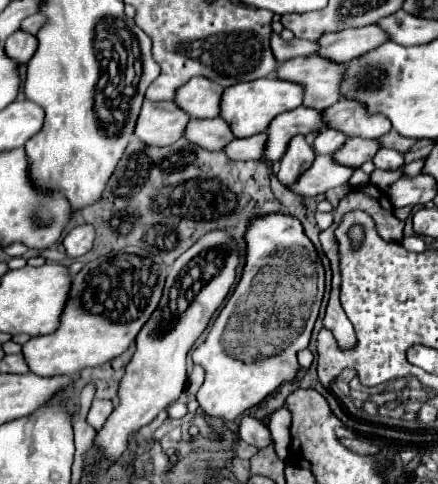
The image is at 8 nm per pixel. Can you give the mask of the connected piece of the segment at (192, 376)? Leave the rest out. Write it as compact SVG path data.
M195 365L188 376L186 390L192 394L196 394L204 382L204 377L204 369L201 366Z

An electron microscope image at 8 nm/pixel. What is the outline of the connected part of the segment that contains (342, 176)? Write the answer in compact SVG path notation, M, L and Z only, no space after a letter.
M315 156L313 166L305 170L305 174L301 174L301 178L297 178L293 186L287 186L287 190L299 196L317 196L325 194L329 188L347 184L351 174L353 168L341 166L333 162L329 156Z

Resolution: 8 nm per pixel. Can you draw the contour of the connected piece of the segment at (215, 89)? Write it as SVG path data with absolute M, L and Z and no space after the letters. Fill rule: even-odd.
M191 78L185 86L181 86L181 90L177 90L175 102L191 118L217 118L221 92L223 86L209 78Z

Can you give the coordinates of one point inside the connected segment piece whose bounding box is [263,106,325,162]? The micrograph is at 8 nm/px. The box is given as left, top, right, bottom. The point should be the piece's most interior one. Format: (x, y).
(301, 120)

